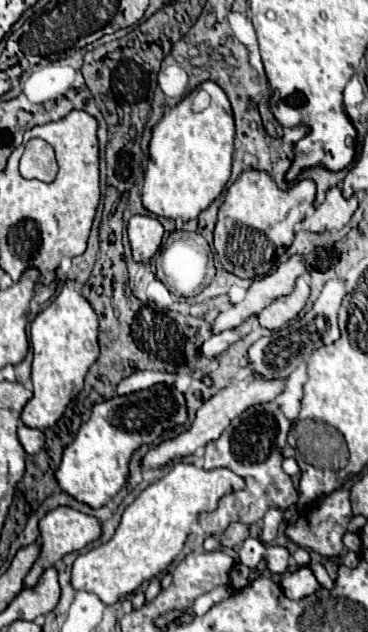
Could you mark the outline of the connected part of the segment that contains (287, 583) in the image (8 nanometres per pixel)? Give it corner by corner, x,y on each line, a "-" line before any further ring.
303,566
303,568
299,568
297,572
293,572
293,574
287,572
287,574
283,576
283,578
281,578
281,588
283,588
283,592
285,592
287,598
291,598
291,600
301,600
301,598
317,592
317,590
321,588
321,584
319,584
317,578
313,576
313,572
311,572
307,566

